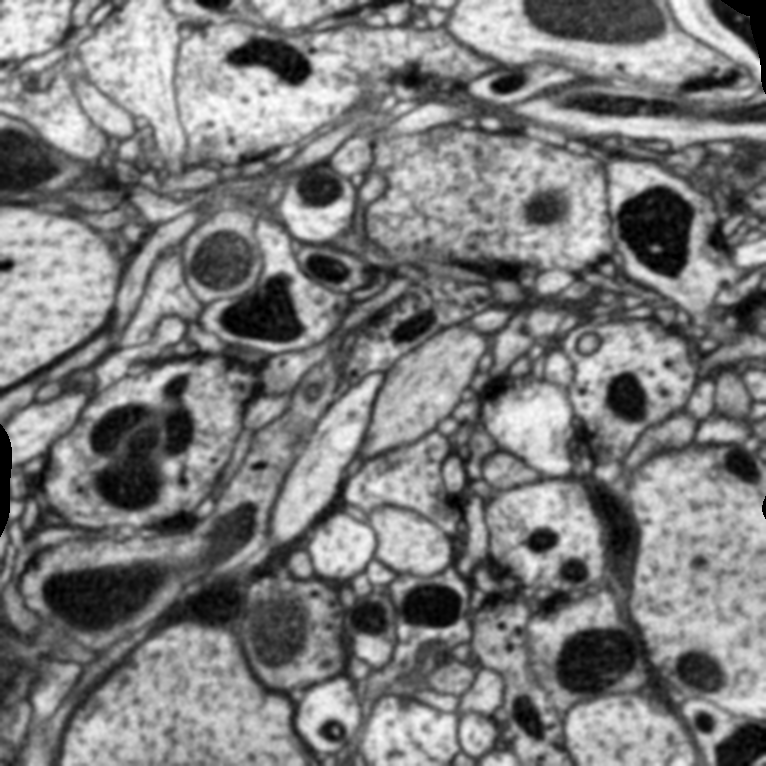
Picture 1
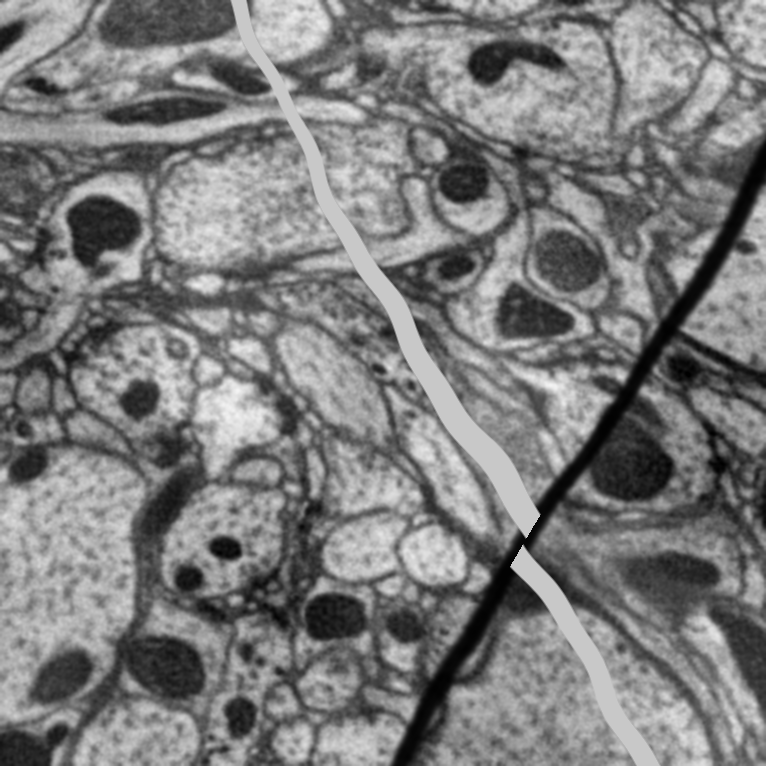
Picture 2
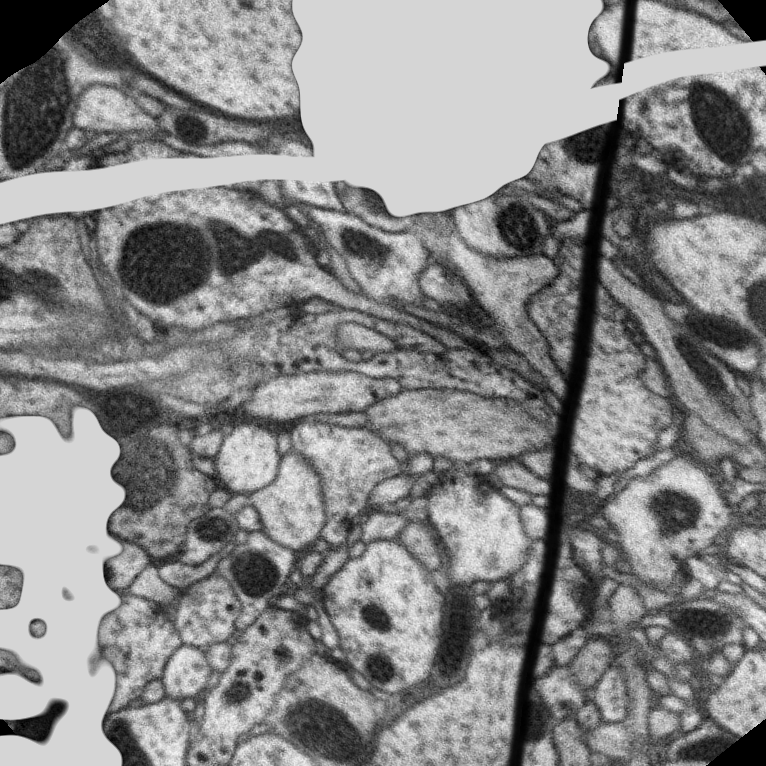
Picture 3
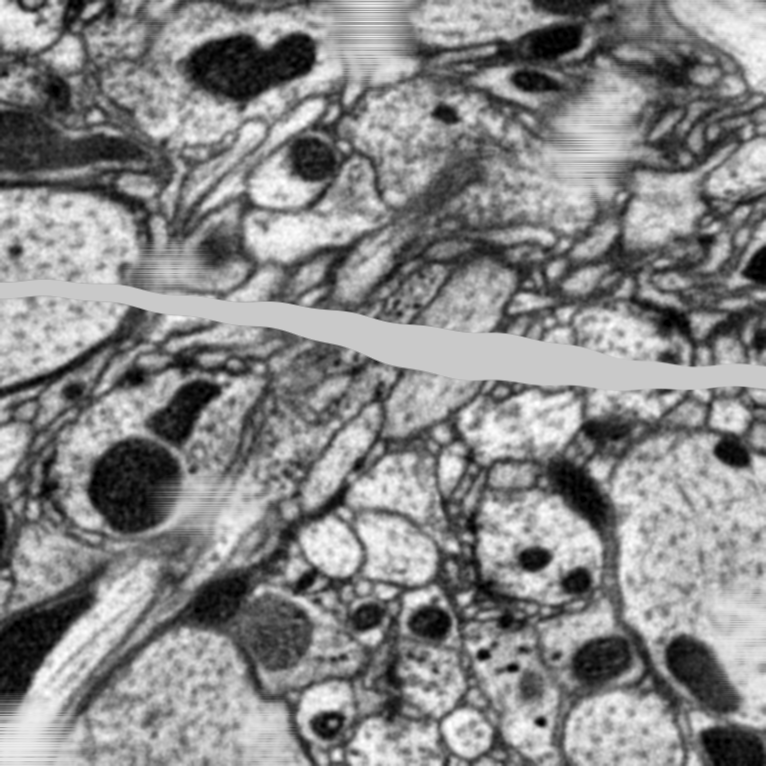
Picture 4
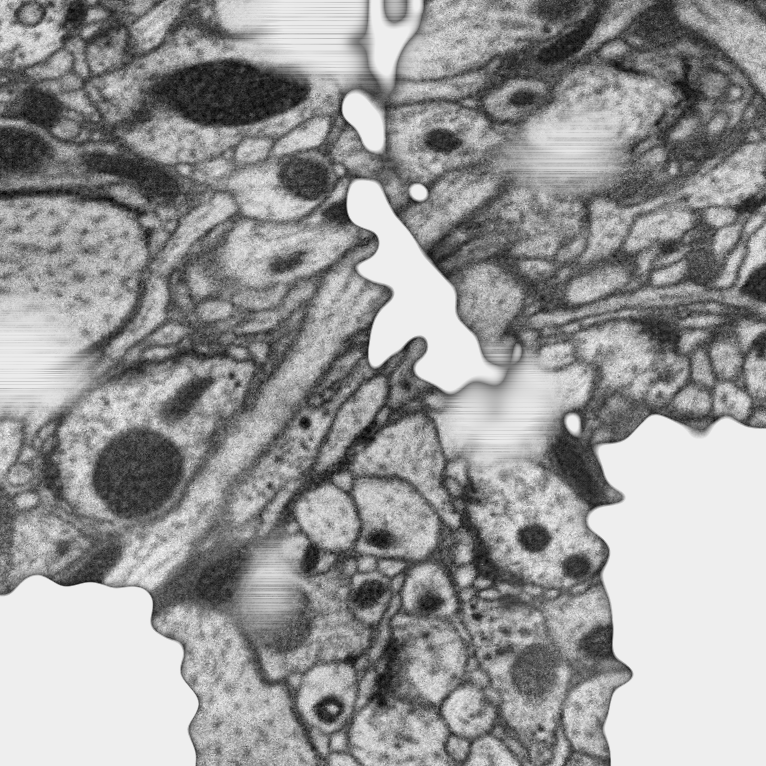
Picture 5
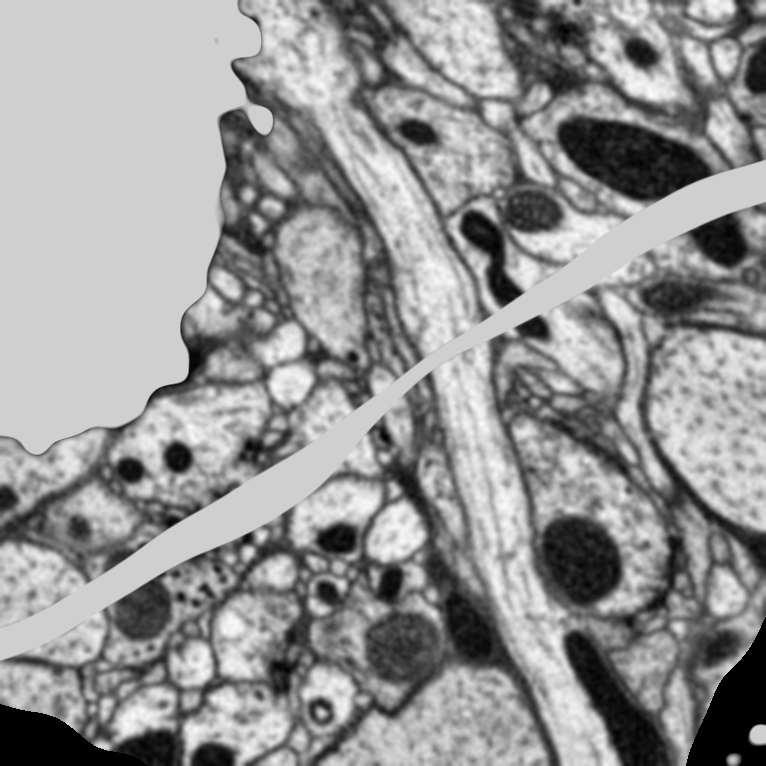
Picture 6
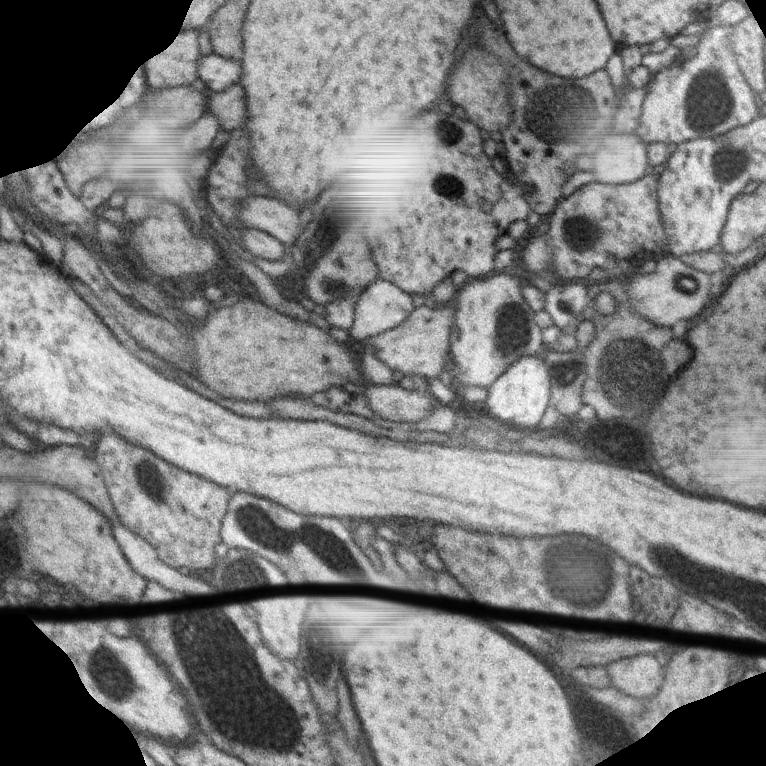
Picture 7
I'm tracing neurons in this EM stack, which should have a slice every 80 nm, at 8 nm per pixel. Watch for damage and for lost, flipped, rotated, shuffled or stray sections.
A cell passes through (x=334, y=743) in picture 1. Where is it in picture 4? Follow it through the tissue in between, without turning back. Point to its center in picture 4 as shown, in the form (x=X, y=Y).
(x=326, y=709)

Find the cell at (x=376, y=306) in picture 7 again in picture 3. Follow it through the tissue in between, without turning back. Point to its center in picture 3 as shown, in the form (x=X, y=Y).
(x=393, y=489)

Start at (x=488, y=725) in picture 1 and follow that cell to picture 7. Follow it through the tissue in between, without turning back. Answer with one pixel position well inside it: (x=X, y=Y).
(x=621, y=157)

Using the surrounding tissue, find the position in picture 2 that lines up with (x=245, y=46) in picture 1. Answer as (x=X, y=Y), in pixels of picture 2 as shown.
(x=537, y=41)

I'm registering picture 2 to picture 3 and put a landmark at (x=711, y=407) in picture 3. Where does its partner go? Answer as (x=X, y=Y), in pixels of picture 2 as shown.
(x=163, y=127)

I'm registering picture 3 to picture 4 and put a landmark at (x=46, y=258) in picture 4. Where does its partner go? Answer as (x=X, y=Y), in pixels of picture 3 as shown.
(x=265, y=31)

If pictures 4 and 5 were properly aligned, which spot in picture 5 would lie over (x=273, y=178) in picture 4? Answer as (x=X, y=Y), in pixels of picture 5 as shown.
(x=271, y=196)

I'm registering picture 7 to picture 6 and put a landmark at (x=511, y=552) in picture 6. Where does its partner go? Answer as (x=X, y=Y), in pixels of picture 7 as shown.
(x=564, y=503)

